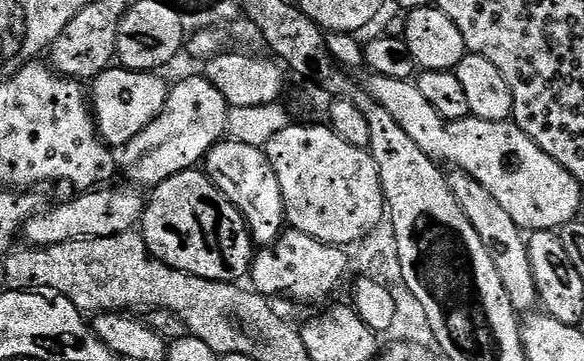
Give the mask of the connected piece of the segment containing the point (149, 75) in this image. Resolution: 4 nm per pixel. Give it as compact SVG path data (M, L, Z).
M111 66L92 81L92 111L94 122L98 126L98 135L106 141L111 149L118 150L130 144L132 138L136 138L164 110L168 95L168 84L165 84L160 77L161 75L152 72L129 72L124 67Z

